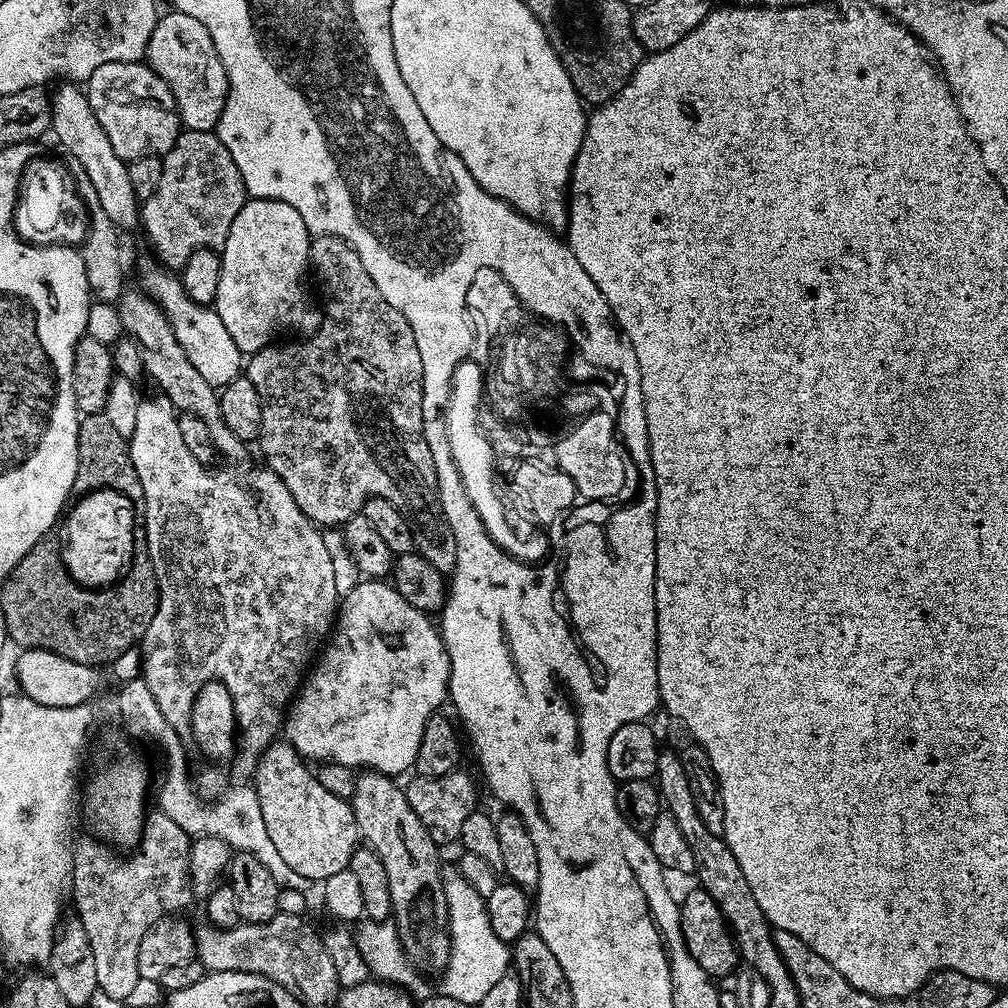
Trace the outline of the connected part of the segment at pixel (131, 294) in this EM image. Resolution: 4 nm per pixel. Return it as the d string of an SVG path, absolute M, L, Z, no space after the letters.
M125 289L123 295L117 300L116 309L119 314L121 329L134 339L140 348L141 360L144 372L158 384L157 388L177 413L186 412L201 418L202 422L209 427L210 438L215 444L217 453L228 460L244 460L248 456L245 448L247 443L238 438L222 414L221 402L217 389L212 384L206 382L186 355L186 350L175 337L173 327L158 305L147 296L141 289Z

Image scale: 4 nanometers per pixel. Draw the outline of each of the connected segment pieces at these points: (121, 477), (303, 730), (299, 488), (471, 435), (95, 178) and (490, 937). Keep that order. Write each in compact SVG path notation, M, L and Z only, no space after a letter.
M105 411L95 412L89 416L81 415L78 426L78 470L76 471L75 491L80 494L87 494L99 488L113 488L133 502L143 501L144 498L142 482L138 482L138 470L134 470L134 462L128 453L128 440L118 434L117 430L114 430L114 425L110 422Z
M369 578L357 582L354 590L342 597L334 631L314 667L305 675L286 713L282 732L288 735L285 736L287 743L308 762L324 760L320 762L381 772L393 778L400 778L407 768L409 771L415 765L426 722L441 711L443 700L445 703L448 676L452 672L444 639L437 625L428 620L431 619L410 606L391 583Z
M318 236L308 245L308 259L311 271L316 272L320 279L320 288L328 297L322 303L322 319L320 329L314 335L301 339L301 344L280 344L273 342L267 348L251 353L246 360L246 375L254 388L258 390L258 398L262 398L262 426L258 437L258 445L264 451L264 460L267 467L275 476L282 478L286 490L298 502L302 514L313 518L319 516L342 516L349 518L355 516L363 509L364 503L371 496L386 498L386 502L394 502L400 513L406 517L412 528L412 537L416 543L415 551L426 558L426 562L433 564L439 572L451 574L456 571L456 543L454 534L448 525L448 517L440 508L440 491L438 490L438 474L434 470L434 454L430 454L430 446L426 446L426 434L422 426L422 354L418 354L418 342L414 342L414 330L410 330L410 322L382 298L382 290L374 286L374 278L366 274L366 266L362 266L362 258L347 240L337 236Z
M475 359L463 360L456 367L452 375L452 393L448 399L448 417L446 418L446 430L450 434L450 450L454 454L454 462L462 474L462 482L468 487L470 498L494 542L499 548L504 549L516 557L516 536L512 536L512 528L504 524L504 512L500 512L500 504L496 504L496 492L492 492L492 472L488 468L488 447L491 444L484 444L480 432L476 432L477 426L482 423L480 416L480 396L485 395L482 386L481 365L474 362Z
M64 82L61 85L61 88L56 93L53 91L50 96L52 101L51 135L56 135L57 142L69 152L69 157L72 160L82 162L82 166L90 178L90 183L92 183L94 191L98 194L98 199L102 202L103 208L106 209L108 217L116 223L116 227L121 230L127 230L127 228L134 226L137 227L140 224L140 209L142 204L141 201L136 199L134 189L130 186L130 174L128 173L126 161L118 158L118 154L114 154L114 146L110 146L110 138L106 138L106 130L102 130L102 126L90 106L87 91L72 82Z
M452 870L452 873L449 871L445 875L444 889L446 890L448 933L452 939L452 949L450 950L448 964L443 968L442 975L439 977L441 980L438 992L441 996L458 998L458 1002L466 1002L469 1006L479 1006L482 998L486 998L490 989L502 977L509 975L512 950L505 940L498 938L498 934L494 934L494 926L490 926L490 914L485 897L480 896L478 890L474 890L474 886L470 886L470 882L466 882L466 878L460 875L459 871Z

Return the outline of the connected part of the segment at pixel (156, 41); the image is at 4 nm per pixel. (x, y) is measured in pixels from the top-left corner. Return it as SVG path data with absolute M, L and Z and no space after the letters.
M168 10L165 16L163 13L154 26L154 34L150 34L146 63L166 86L170 86L180 123L187 131L210 132L215 129L226 106L228 75L222 66L222 58L218 58L218 50L214 50L210 30L206 30L198 18L175 10Z

